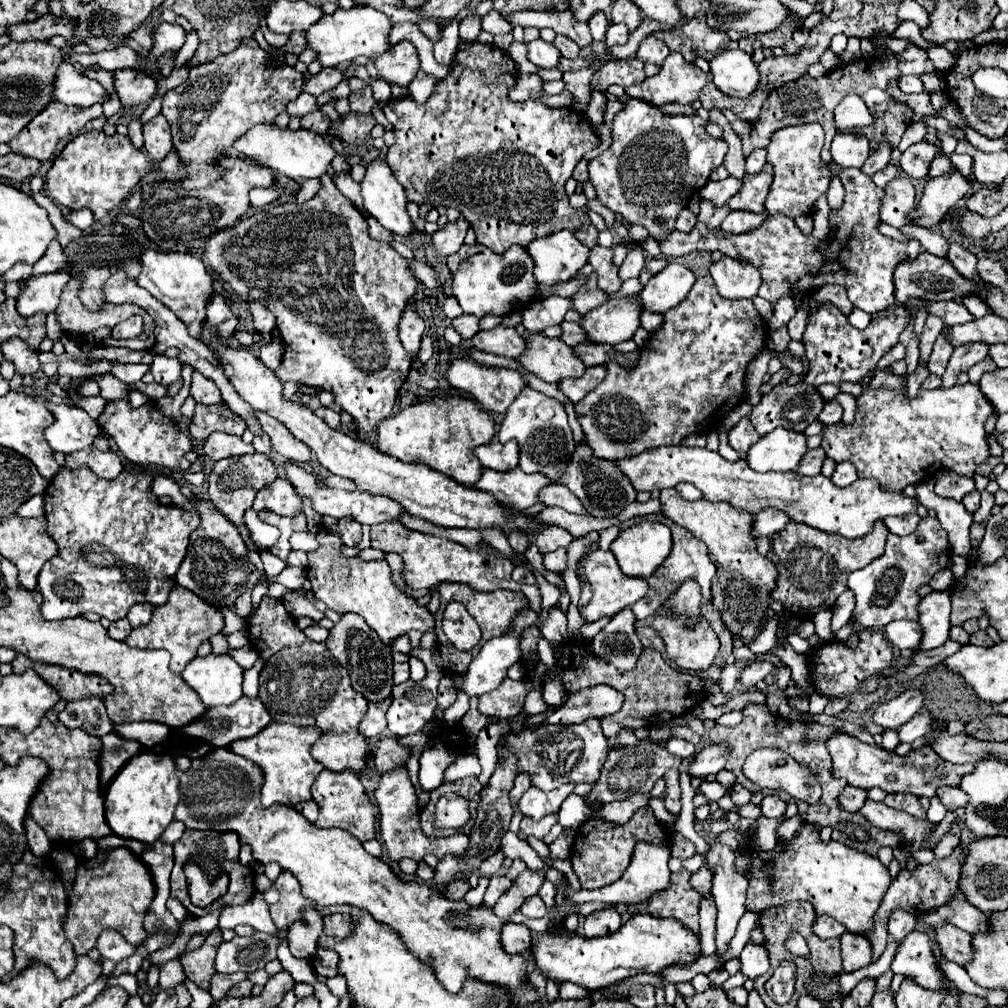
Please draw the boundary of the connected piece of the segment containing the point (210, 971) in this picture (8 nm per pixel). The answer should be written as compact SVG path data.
M215 928L207 938L205 942L197 948L197 950L191 950L191 952L185 952L179 960L185 968L185 974L189 980L193 980L199 988L207 990L209 984L211 984L211 976L215 974L215 968L213 968L213 960L215 960L215 952L219 948L219 944L223 942L221 938L221 930Z

